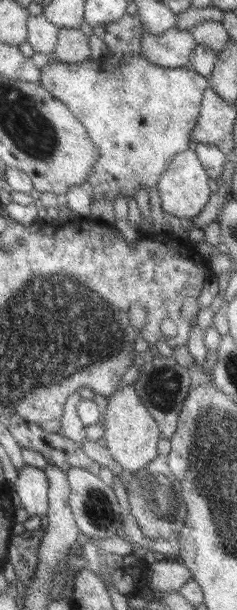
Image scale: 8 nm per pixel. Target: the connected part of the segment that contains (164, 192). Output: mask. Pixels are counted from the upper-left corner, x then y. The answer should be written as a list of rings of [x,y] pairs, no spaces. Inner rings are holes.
[[[186,149],[171,158],[170,166],[159,175],[158,182],[154,184],[160,198],[160,207],[165,214],[181,220],[191,220],[199,215],[209,195],[212,194],[207,186],[208,174],[205,167],[198,160],[197,154],[193,150]]]

